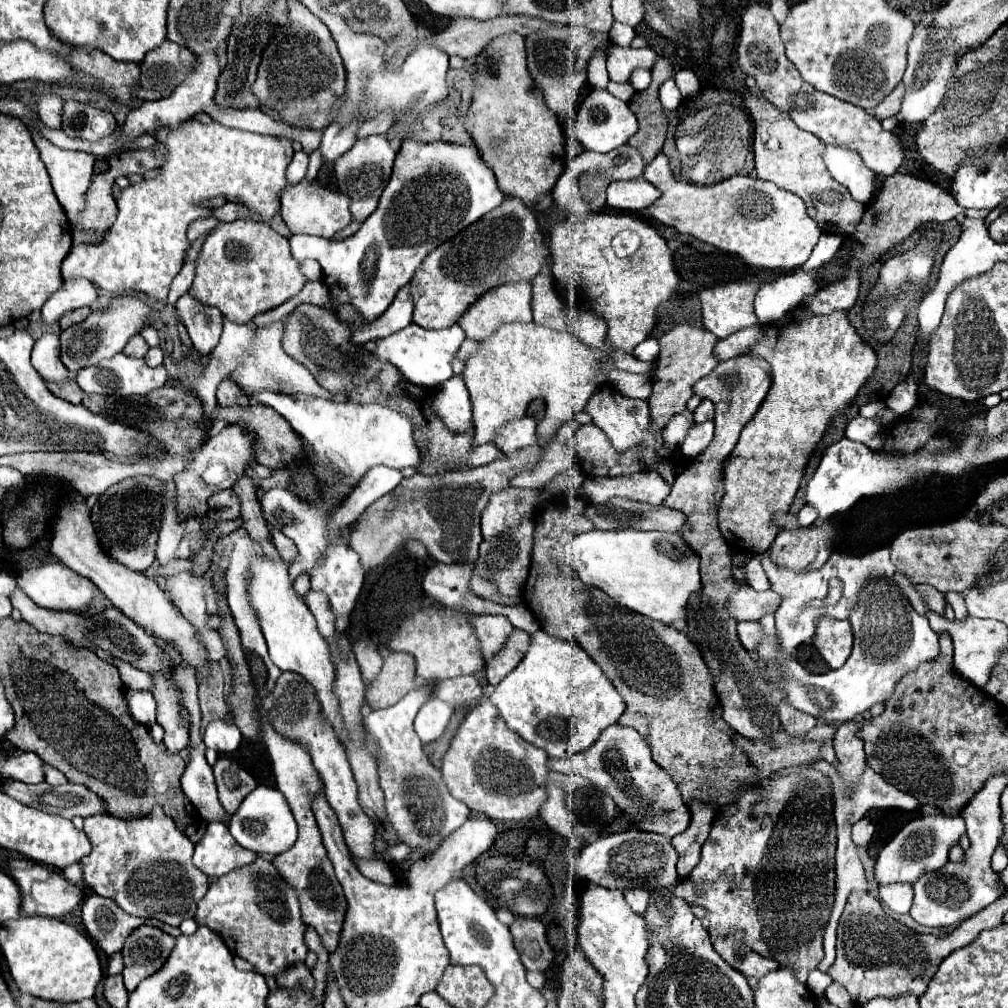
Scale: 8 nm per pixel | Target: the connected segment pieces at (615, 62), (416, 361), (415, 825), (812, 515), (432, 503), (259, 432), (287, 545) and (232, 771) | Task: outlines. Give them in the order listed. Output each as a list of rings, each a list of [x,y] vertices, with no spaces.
[[[612,45],[608,49],[608,73],[612,81],[624,83],[628,81],[632,69],[636,67],[648,67],[652,69],[654,61],[656,61],[656,51],[652,51],[650,47],[642,47],[642,49],[632,49],[632,47],[618,47]]]
[[[413,323],[395,334],[376,339],[376,349],[372,351],[372,355],[380,361],[388,361],[394,367],[398,367],[402,377],[408,379],[412,385],[434,389],[454,375],[450,367],[450,359],[460,349],[464,337],[466,335],[458,325],[452,325],[448,329],[426,330]]]
[[[422,681],[396,705],[380,711],[370,711],[364,717],[366,731],[378,747],[378,781],[386,797],[384,807],[388,827],[396,831],[400,843],[406,843],[412,849],[408,859],[404,861],[404,869],[408,869],[414,861],[426,859],[430,853],[434,853],[442,839],[456,831],[470,817],[470,809],[454,799],[448,787],[444,787],[440,769],[436,769],[428,761],[422,749],[422,741],[414,733],[414,717],[420,707],[434,697],[436,687],[438,683]]]
[[[804,505],[798,513],[798,521],[802,527],[810,527],[816,519],[818,519],[818,515],[816,515],[816,509],[812,505]]]
[[[518,451],[512,457],[492,461],[476,469],[456,469],[454,475],[422,475],[404,479],[396,491],[372,503],[356,521],[350,547],[360,555],[362,567],[368,571],[382,565],[406,539],[418,539],[426,545],[428,555],[438,563],[464,563],[474,567],[478,559],[480,513],[490,493],[508,487],[508,479],[528,469],[530,451]]]
[[[248,405],[248,407],[216,407],[214,419],[226,421],[226,425],[240,425],[242,429],[248,429],[248,433],[254,435],[254,457],[258,463],[266,467],[282,467],[288,461],[302,455],[302,441],[294,433],[294,429],[286,423],[284,417],[280,417],[276,411],[272,411],[266,405]]]
[[[270,529],[270,535],[272,535],[272,543],[276,545],[280,557],[282,557],[286,563],[292,563],[294,557],[296,557],[296,545],[294,545],[286,535],[282,535],[280,529]]]
[[[220,757],[214,765],[218,797],[228,815],[234,815],[244,797],[256,787],[254,777],[228,757]]]

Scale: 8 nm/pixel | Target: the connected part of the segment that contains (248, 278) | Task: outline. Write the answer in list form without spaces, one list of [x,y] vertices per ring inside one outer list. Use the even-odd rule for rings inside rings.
[[[238,219],[220,223],[206,237],[196,261],[196,277],[190,295],[204,305],[220,309],[220,313],[234,323],[252,323],[256,315],[292,299],[304,283],[306,279],[290,253],[286,237],[272,231],[268,223]]]

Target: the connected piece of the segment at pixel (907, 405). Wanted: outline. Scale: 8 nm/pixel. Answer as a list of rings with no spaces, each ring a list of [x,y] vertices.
[[[908,377],[904,383],[894,387],[890,397],[886,399],[886,405],[892,411],[896,411],[898,415],[910,413],[916,405],[916,381],[914,381],[914,377]]]

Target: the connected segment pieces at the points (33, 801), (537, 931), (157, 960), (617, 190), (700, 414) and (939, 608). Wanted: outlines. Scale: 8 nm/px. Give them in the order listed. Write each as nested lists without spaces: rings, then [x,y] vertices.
[[[6,779],[4,791],[24,805],[36,807],[46,813],[62,815],[66,819],[72,819],[76,815],[90,817],[96,813],[106,813],[104,801],[100,797],[96,797],[96,793],[90,791],[88,787],[76,785],[76,783],[52,787],[48,783],[24,785],[20,781]]]
[[[516,917],[510,925],[514,947],[528,971],[546,971],[552,961],[552,949],[546,941],[544,925],[534,917]]]
[[[142,925],[128,939],[122,949],[124,955],[124,985],[128,991],[134,991],[144,977],[156,973],[170,955],[174,937],[164,931]]]
[[[636,177],[632,181],[612,181],[606,189],[606,195],[606,203],[614,209],[642,211],[660,197],[660,191],[644,177]]]
[[[702,399],[702,403],[694,411],[694,421],[704,423],[704,421],[710,421],[710,419],[714,419],[714,403],[708,401],[708,399]]]
[[[916,585],[916,591],[920,595],[924,595],[924,601],[928,603],[928,607],[940,615],[944,615],[944,605],[946,605],[946,599],[940,591],[936,591],[934,587],[928,587],[928,585]]]

